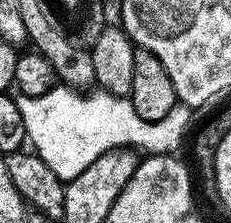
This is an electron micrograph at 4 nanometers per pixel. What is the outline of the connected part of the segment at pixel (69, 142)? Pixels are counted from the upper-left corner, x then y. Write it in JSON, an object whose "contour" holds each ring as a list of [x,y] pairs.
{"contour":[[[51,87],[38,96],[27,96],[21,102],[26,136],[33,152],[38,154],[63,183],[107,152],[119,147],[137,147],[147,154],[170,153],[182,141],[190,125],[192,110],[177,103],[158,122],[148,122],[133,109],[129,96],[118,96],[101,87],[83,91],[78,87]]]}

